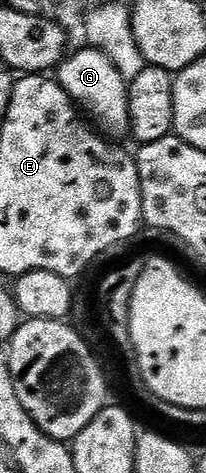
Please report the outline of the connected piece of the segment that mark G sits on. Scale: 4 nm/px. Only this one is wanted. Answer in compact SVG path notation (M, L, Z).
M84 48L80 53L72 52L63 58L63 62L57 67L57 80L76 106L90 118L105 137L113 141L121 141L121 138L126 138L131 131L127 98L128 82L99 49Z

